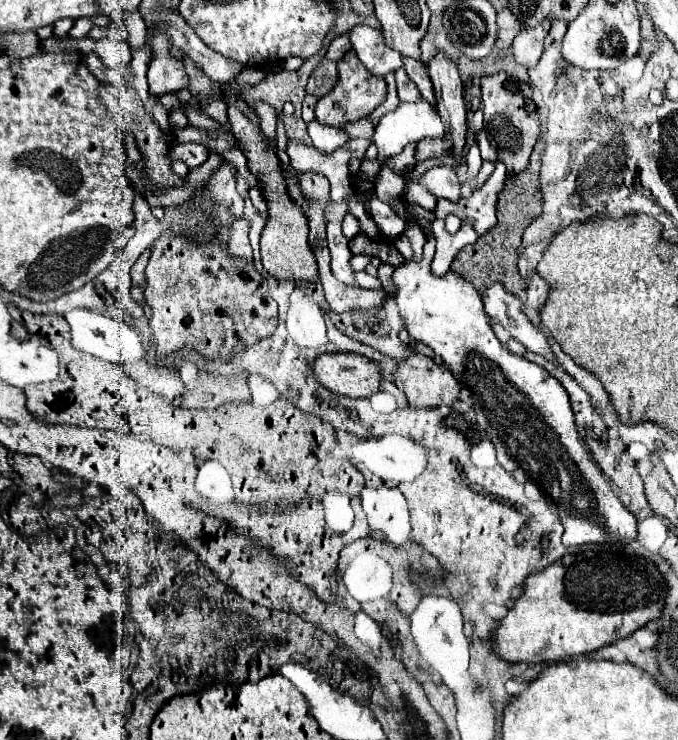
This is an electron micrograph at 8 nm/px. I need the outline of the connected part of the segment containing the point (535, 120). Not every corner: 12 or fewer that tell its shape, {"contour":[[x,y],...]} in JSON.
{"contour":[[480,78],[484,132],[510,174],[540,138],[532,88]]}

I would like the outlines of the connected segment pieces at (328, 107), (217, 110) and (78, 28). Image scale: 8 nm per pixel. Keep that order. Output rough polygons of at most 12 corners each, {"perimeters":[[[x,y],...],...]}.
{"perimeters":[[[356,52],[338,62],[338,84],[316,104],[316,120],[342,126],[382,104],[386,82]],[[216,98],[208,104],[208,116],[228,126],[226,102]],[[78,18],[70,36],[76,40],[86,38],[94,28],[90,18]]]}

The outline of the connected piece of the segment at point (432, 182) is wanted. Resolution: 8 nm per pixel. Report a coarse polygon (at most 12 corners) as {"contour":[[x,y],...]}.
{"contour":[[430,168],[418,180],[436,198],[460,200],[456,172]]}

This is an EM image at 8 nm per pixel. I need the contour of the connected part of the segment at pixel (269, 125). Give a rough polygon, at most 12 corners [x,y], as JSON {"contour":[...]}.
{"contour":[[252,104],[260,128],[268,138],[276,138],[278,116],[268,104]]}

